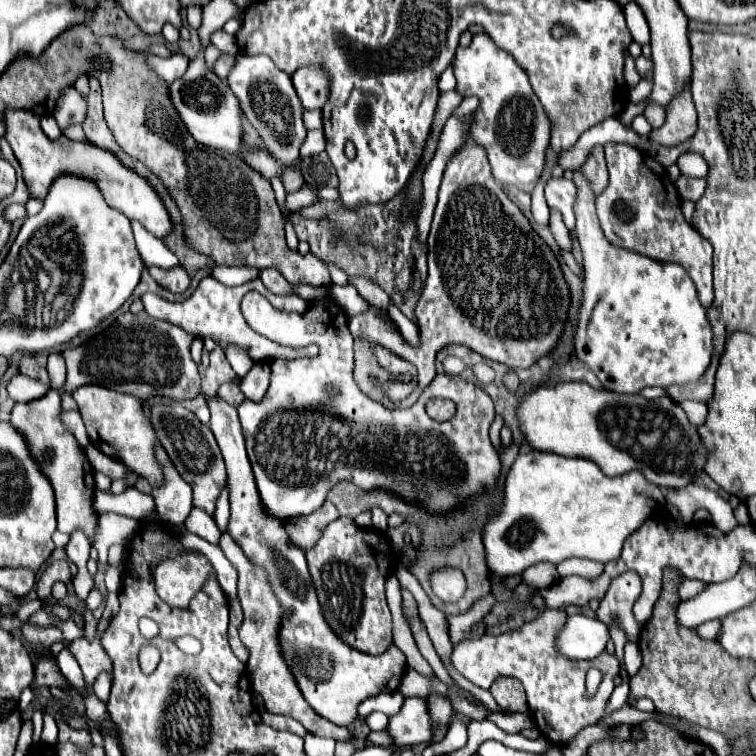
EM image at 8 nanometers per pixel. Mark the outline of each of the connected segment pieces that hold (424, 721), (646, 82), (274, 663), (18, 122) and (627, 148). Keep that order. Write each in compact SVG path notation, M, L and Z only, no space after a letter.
M405 699L401 711L389 717L387 729L395 747L407 747L417 743L429 743L433 735L433 721L427 713L423 699Z
M653 77L642 78L638 85L629 91L629 100L632 103L640 103L646 99L653 88Z
M229 533L221 535L219 545L221 545L221 551L225 553L225 557L231 561L231 565L239 573L239 601L241 601L243 615L245 615L245 619L243 619L243 623L239 627L239 637L245 643L245 647L249 649L249 653L251 653L249 661L247 661L247 673L249 673L249 681L251 681L253 691L263 697L265 709L269 713L277 713L277 715L291 715L293 719L297 719L313 735L331 737L335 741L353 739L353 735L351 735L351 731L347 727L333 725L331 721L325 721L321 715L313 713L313 709L301 697L301 691L297 689L297 683L293 681L293 675L291 675L289 667L285 665L285 661L281 657L281 649L277 645L277 629L279 629L279 621L281 621L281 605L279 605L277 597L273 595L273 591L271 591L271 587L267 583L267 573L261 567L247 561L241 547L231 539Z
M7 109L3 121L7 127L5 139L9 141L13 153L23 169L23 177L25 177L31 197L43 199L49 191L51 181L59 173L79 173L79 175L91 177L101 187L107 205L111 205L113 209L119 209L129 219L137 219L155 237L161 239L171 229L169 215L167 215L161 199L153 191L153 187L149 187L149 183L143 177L125 169L113 153L99 149L91 143L71 141L65 135L61 135L55 141L49 141L39 127L39 117L33 113L25 113L25 109Z
M605 145L609 191L597 197L597 215L605 237L619 247L643 253L657 261L679 263L691 275L705 307L713 303L713 247L693 229L681 209L669 209L669 197L679 197L667 169L649 153L631 145Z

